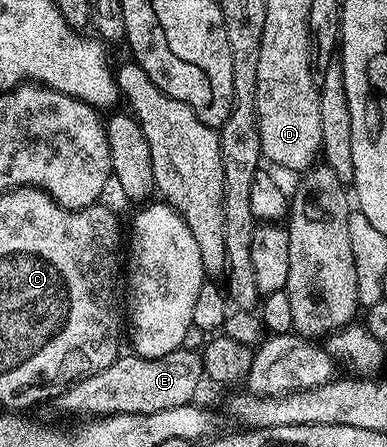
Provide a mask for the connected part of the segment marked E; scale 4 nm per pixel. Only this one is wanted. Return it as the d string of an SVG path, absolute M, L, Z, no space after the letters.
M188 346L174 349L170 354L162 358L142 358L135 354L121 354L116 357L106 370L98 370L98 374L82 378L72 385L67 392L55 397L54 404L65 408L68 412L88 412L91 417L115 416L117 412L122 414L154 414L158 410L174 410L174 406L182 406L193 399L200 380L205 379L204 362L199 351L191 352Z

